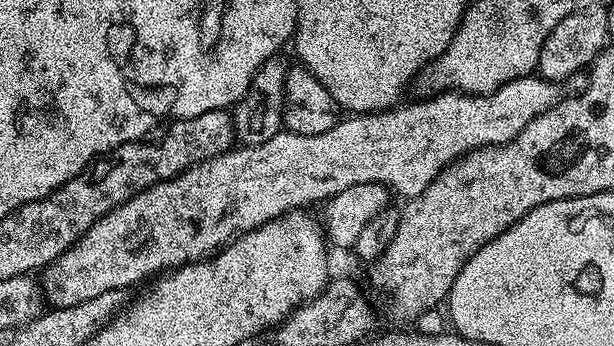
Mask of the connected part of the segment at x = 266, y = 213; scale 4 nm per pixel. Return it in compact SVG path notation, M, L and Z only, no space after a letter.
M533 74L506 82L498 90L488 92L485 96L469 96L467 92L453 92L449 90L447 92L429 95L429 100L420 100L417 104L405 103L395 110L349 115L347 118L344 118L348 120L341 119L330 130L326 130L326 134L303 136L297 132L281 130L278 134L274 134L274 138L270 138L270 142L233 147L231 150L223 152L220 156L203 160L201 164L196 164L193 168L186 169L185 172L179 172L172 180L163 180L154 186L150 186L146 190L142 190L137 196L130 198L125 204L118 205L114 210L107 212L101 220L94 222L94 226L90 226L90 230L86 230L86 234L82 234L58 259L52 261L47 268L43 269L43 299L47 303L49 300L49 305L52 308L65 308L66 306L78 306L90 298L98 298L98 294L106 294L107 292L117 290L128 290L131 284L136 284L139 280L146 279L145 281L147 281L149 278L155 277L165 270L181 268L183 264L190 264L197 260L211 257L213 254L219 253L225 246L231 244L233 240L243 236L244 233L255 232L258 226L262 226L271 220L277 220L278 217L284 216L287 212L304 210L312 206L308 204L318 203L317 205L319 205L321 202L326 202L334 194L338 194L342 190L350 190L350 186L381 184L384 188L388 189L389 193L396 195L397 192L398 195L404 196L403 198L411 198L422 194L422 190L426 190L426 186L430 186L430 182L434 182L434 178L438 178L440 171L447 168L449 164L454 163L455 160L460 159L461 156L467 156L469 152L473 152L479 148L494 148L498 144L508 144L518 134L522 134L522 130L526 130L526 126L534 118L538 118L538 114L550 110L560 101L562 98L560 88L561 85L559 83L545 80L539 74Z

